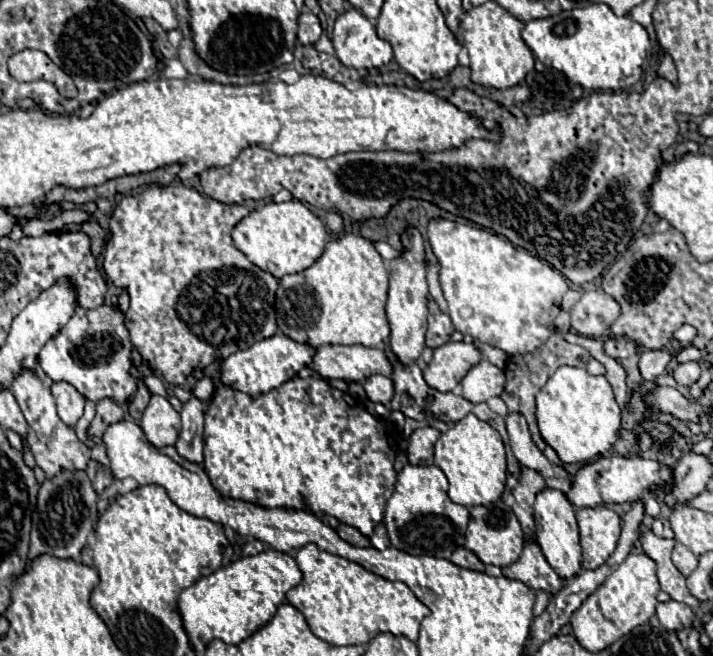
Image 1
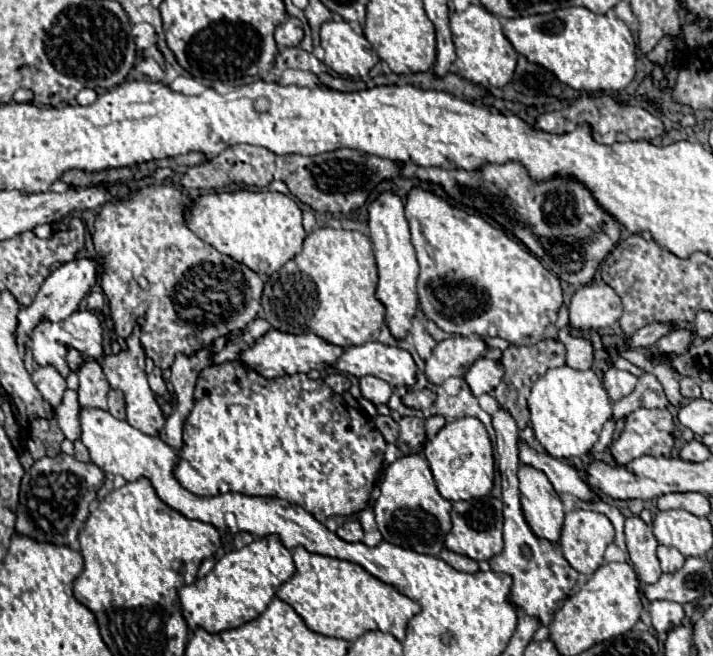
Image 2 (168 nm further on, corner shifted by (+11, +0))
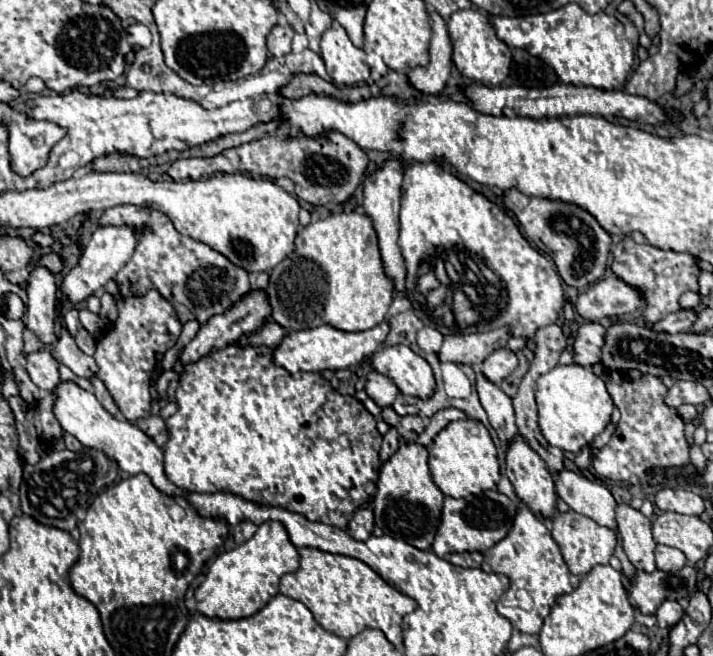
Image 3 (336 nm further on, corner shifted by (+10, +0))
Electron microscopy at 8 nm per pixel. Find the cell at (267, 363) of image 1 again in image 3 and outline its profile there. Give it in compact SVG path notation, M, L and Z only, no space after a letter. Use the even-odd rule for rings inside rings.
M382 322L370 330L364 332L342 332L328 324L322 324L312 330L300 330L300 332L288 332L284 340L274 348L272 360L276 366L286 368L288 372L322 372L322 370L342 370L348 366L354 366L362 360L368 360L384 342L388 334L388 324Z

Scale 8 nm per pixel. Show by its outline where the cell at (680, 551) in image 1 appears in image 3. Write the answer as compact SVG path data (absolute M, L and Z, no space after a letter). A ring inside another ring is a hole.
M656 546L656 566L664 572L680 570L686 564L686 556L678 548L670 546Z

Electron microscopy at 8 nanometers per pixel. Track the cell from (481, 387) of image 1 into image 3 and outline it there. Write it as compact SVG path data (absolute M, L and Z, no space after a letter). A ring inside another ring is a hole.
M500 348L482 362L482 374L486 380L500 384L516 366L518 366L518 360L516 360L514 352Z

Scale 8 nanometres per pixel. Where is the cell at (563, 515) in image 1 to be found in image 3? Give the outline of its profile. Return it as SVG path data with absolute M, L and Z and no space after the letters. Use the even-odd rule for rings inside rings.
M516 438L508 446L506 476L510 478L516 496L538 516L552 518L556 514L558 494L546 462L522 440Z

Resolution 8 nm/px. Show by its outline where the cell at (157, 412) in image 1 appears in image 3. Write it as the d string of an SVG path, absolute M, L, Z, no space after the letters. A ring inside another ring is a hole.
M148 290L146 296L132 296L128 300L122 300L120 296L116 296L116 302L118 302L118 318L116 318L114 326L104 334L104 338L96 344L94 360L100 368L98 378L104 382L104 386L112 394L120 412L130 422L136 422L140 418L150 416L150 374L156 368L154 354L164 352L164 348L170 348L176 342L176 338L180 336L182 324L178 322L176 314L174 314L174 308L156 290Z

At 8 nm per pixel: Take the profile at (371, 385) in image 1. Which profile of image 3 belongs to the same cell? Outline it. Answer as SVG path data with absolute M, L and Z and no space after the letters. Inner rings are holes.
M372 370L372 372L366 376L366 394L368 394L378 406L386 408L386 406L392 406L396 394L398 394L398 386L396 386L390 378L386 378L386 376L382 376L382 374L378 374L378 372Z

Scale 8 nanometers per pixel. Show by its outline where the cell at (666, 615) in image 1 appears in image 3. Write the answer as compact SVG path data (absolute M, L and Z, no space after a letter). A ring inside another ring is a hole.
M666 600L666 602L662 602L662 606L658 606L658 610L656 610L658 626L660 626L660 628L670 628L670 626L674 626L674 624L682 618L682 614L684 614L684 610L682 610L682 606L680 606L678 602Z

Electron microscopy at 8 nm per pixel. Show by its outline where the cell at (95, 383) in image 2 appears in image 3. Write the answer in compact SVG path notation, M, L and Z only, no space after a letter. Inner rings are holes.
M64 328L60 330L58 342L56 342L56 358L58 362L66 364L76 376L90 380L92 376L98 374L98 364L94 362L92 356L86 356L70 336L70 332Z

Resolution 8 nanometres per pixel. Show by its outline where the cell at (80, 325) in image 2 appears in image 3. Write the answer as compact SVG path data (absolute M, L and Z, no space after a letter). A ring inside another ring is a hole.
M36 268L28 280L26 328L38 336L44 346L58 340L56 326L56 278L46 268Z

